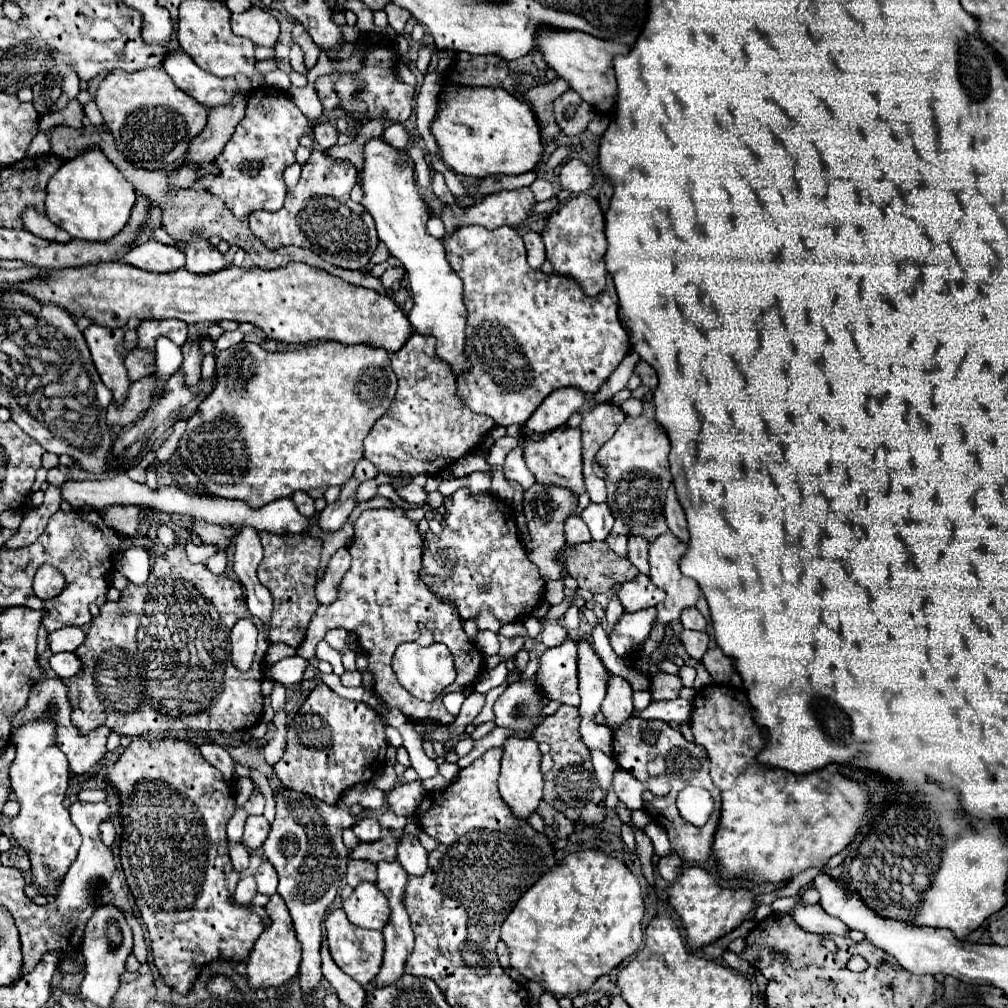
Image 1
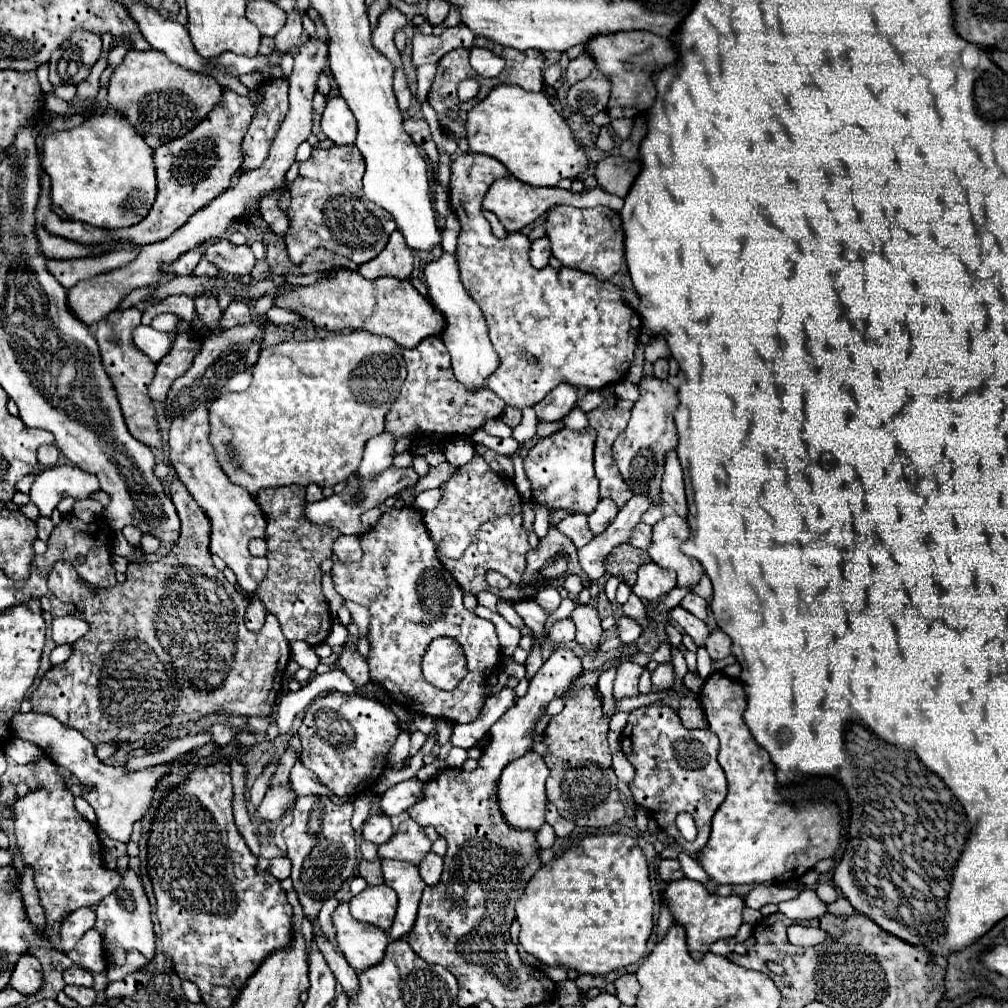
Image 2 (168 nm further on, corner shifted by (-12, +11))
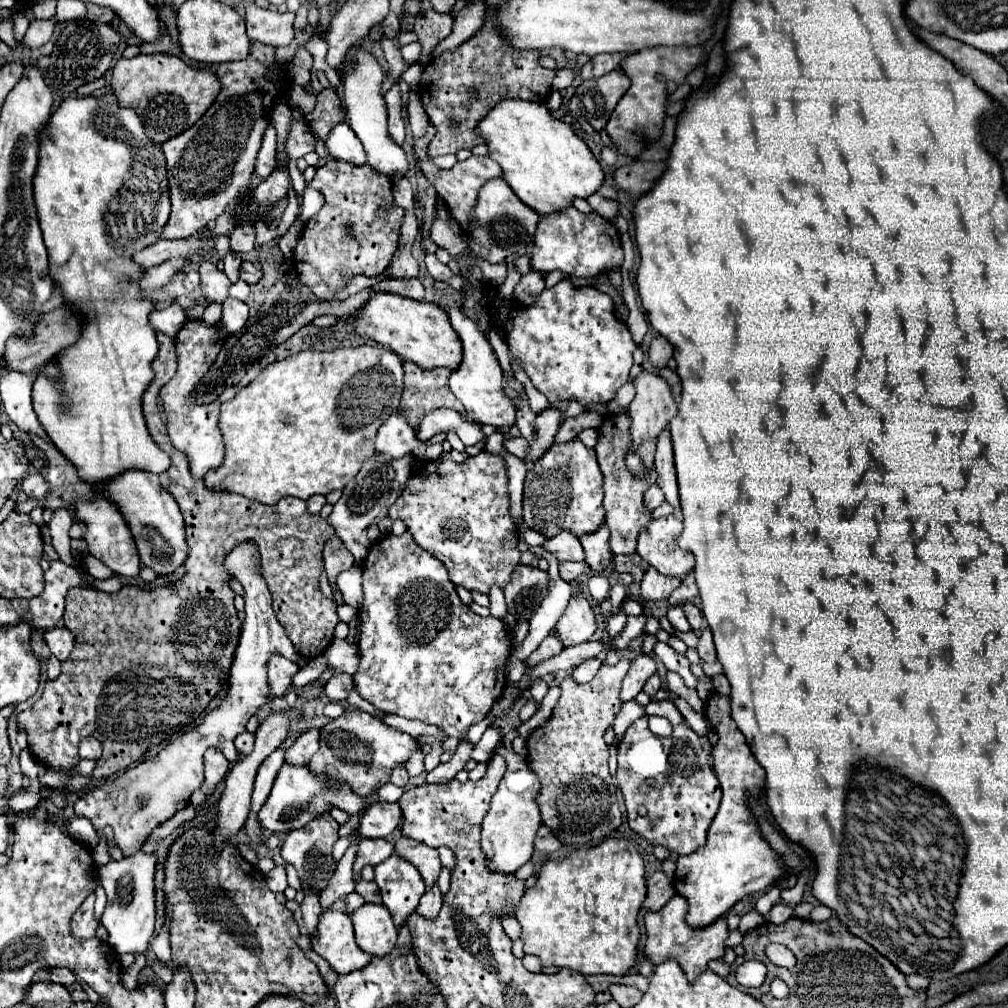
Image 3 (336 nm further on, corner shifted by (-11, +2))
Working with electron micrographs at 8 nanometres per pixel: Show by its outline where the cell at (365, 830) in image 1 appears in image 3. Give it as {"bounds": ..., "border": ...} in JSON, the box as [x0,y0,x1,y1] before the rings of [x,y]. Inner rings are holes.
{"bounds":[354,839,394,881],"border":[[[362,839],[358,845],[358,855],[354,861],[354,881],[360,881],[360,871],[364,865],[378,865],[382,863],[386,857],[390,857],[394,845],[388,843],[386,839]]]}

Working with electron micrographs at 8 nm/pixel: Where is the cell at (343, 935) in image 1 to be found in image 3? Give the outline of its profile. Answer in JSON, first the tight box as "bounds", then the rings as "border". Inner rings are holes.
{"bounds":[310,909,372,975],"border":[[[334,909],[320,913],[316,937],[310,939],[310,947],[314,953],[326,959],[330,969],[338,975],[362,969],[372,959],[368,953],[358,949],[352,933],[352,919]]]}

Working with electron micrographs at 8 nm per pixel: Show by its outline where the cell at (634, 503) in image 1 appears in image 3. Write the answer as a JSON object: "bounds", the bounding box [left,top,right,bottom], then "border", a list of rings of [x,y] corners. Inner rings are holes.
{"bounds":[626,371,678,473],"border":[[[642,371],[636,379],[634,379],[634,387],[636,387],[636,397],[630,403],[630,419],[632,419],[632,441],[634,441],[634,451],[630,451],[630,457],[626,457],[628,465],[634,469],[634,473],[648,473],[654,467],[654,445],[656,445],[656,437],[658,433],[670,423],[670,419],[678,413],[676,403],[672,399],[670,387],[668,383],[660,377],[654,375],[650,371]]]}

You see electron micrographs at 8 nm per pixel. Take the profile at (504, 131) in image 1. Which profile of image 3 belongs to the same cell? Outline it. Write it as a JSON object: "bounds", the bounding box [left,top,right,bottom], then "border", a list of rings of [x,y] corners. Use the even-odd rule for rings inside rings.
{"bounds":[478,101,604,215],"border":[[[500,101],[478,125],[490,157],[502,167],[504,181],[538,215],[554,215],[572,205],[576,197],[594,195],[604,181],[604,171],[588,145],[566,125],[550,115],[546,105],[530,101]]]}

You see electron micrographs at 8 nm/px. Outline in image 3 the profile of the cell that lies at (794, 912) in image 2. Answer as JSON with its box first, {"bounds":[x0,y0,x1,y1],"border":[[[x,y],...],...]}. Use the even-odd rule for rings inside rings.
{"bounds":[766,903,794,923],"border":[[[776,903],[776,905],[770,909],[770,913],[766,915],[766,921],[770,921],[770,923],[782,923],[782,921],[788,921],[790,917],[794,917],[792,907],[786,905],[786,903]]]}

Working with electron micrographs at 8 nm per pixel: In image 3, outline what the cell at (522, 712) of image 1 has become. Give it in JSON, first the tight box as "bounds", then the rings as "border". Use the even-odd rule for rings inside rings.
{"bounds":[426,741,474,783],"border":[[[460,741],[460,745],[458,745],[456,753],[452,755],[452,759],[446,761],[446,763],[440,763],[434,771],[430,771],[426,781],[428,783],[448,783],[448,781],[452,781],[456,777],[456,773],[464,769],[464,763],[470,759],[472,749],[474,749],[474,745],[470,745],[466,741]]]}

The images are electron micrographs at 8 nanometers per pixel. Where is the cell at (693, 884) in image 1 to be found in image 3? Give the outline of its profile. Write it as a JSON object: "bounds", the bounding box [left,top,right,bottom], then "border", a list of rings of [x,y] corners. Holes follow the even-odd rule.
{"bounds":[644,895,728,983],"border":[[[674,895],[666,907],[662,907],[658,913],[646,913],[644,915],[644,927],[646,927],[646,943],[644,943],[644,955],[652,965],[660,965],[668,959],[674,959],[680,969],[686,973],[688,981],[694,983],[696,977],[708,969],[708,961],[722,959],[724,955],[724,941],[728,937],[728,927],[724,919],[718,919],[704,931],[692,931],[684,923],[684,915],[688,911],[688,901],[684,897]]]}

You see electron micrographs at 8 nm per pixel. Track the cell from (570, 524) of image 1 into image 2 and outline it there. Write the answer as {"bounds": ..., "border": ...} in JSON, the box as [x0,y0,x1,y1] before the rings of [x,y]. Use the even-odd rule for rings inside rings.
{"bounds":[557,514,593,548],"border":[[[571,514],[571,516],[567,516],[565,520],[561,520],[561,522],[557,524],[557,528],[559,528],[563,534],[567,534],[577,548],[583,548],[585,544],[589,544],[589,542],[593,540],[593,532],[589,530],[587,516],[585,516],[585,514]]]}

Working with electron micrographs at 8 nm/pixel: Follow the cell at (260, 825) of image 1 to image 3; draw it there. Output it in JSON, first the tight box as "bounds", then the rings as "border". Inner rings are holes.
{"bounds":[258,763,370,833],"border":[[[284,763],[276,775],[270,797],[266,799],[266,803],[258,813],[262,827],[268,829],[270,833],[290,833],[306,827],[312,819],[320,817],[322,813],[328,813],[332,807],[342,809],[348,815],[358,815],[364,807],[370,805],[368,799],[358,797],[346,783],[338,783],[338,789],[332,789],[326,783],[328,783],[328,777],[324,773],[316,775],[306,765]]]}

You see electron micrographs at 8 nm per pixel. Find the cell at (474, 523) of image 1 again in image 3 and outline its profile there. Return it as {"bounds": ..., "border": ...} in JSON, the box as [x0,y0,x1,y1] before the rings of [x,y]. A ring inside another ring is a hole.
{"bounds":[388,451,520,593],"border":[[[482,451],[476,457],[468,457],[464,463],[456,463],[448,453],[442,453],[436,461],[424,461],[424,465],[414,469],[402,495],[388,509],[388,517],[392,521],[402,519],[406,523],[408,533],[414,537],[414,541],[446,565],[450,581],[454,585],[462,585],[468,591],[478,589],[482,593],[488,593],[492,585],[504,587],[506,581],[510,581],[510,573],[520,563],[520,551],[516,543],[518,531],[508,513],[508,505],[508,473],[506,463],[500,455]]]}

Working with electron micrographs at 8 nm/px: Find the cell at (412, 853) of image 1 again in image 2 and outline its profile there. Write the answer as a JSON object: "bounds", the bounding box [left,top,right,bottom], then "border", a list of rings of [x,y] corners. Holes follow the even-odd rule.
{"bounds":[419,850,443,886],"border":[[[431,850],[421,860],[419,870],[421,870],[421,878],[425,880],[425,884],[435,886],[439,882],[439,878],[441,878],[441,872],[443,872],[443,858]]]}

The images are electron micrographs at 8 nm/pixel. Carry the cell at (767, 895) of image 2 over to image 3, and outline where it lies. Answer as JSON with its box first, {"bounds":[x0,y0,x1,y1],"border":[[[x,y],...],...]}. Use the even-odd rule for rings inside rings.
{"bounds":[740,911,764,933],"border":[[[752,911],[752,913],[748,913],[748,915],[744,915],[742,917],[742,921],[740,921],[740,931],[742,933],[746,933],[746,931],[750,931],[750,929],[754,929],[754,927],[758,927],[758,925],[762,925],[764,923],[764,917],[758,913],[758,911]]]}

